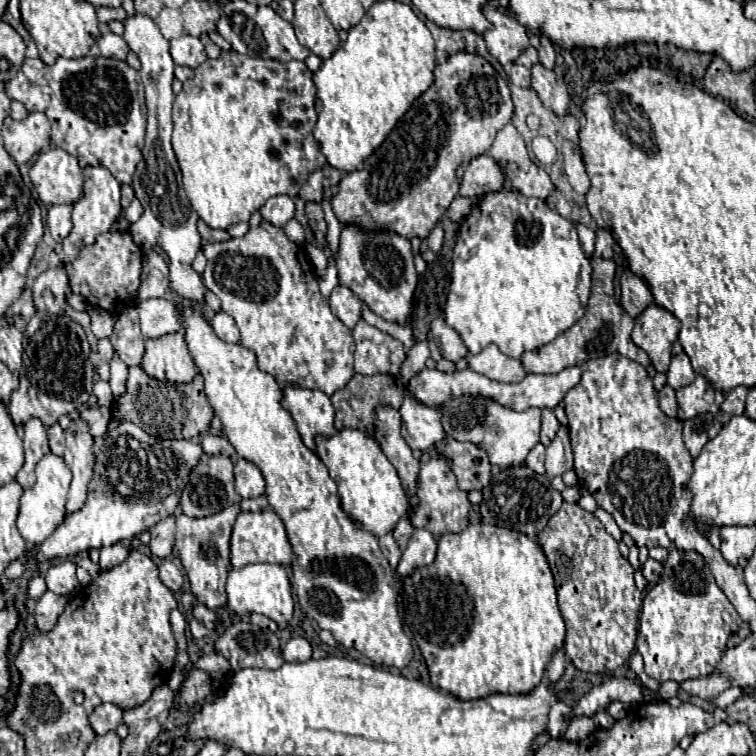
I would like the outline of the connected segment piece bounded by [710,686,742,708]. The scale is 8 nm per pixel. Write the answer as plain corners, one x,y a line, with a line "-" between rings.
730,686
728,690
724,690
724,692
720,692
716,698
712,698
710,704
712,704
714,708
726,708
726,706
730,706
740,694
742,694
742,690
740,690
738,686

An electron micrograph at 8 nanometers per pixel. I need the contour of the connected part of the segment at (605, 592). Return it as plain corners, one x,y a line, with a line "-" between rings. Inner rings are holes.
566,502
538,534
538,542
556,580
558,606
566,622
564,652
570,662
578,670
592,674
626,666
634,652
642,594
634,586
630,562
620,556
618,542
594,514

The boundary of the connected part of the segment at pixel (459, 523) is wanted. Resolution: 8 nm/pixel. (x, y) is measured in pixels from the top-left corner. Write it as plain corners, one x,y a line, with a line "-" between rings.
432,458
428,464
420,468
418,488
416,488
418,506
410,514
410,522
414,528
428,528
434,536
442,536
448,532
460,532
468,526
468,510
470,502
466,492
456,486
456,478
448,468
448,462
442,458

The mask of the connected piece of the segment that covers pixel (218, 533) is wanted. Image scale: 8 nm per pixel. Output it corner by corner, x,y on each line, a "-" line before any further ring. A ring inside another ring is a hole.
234,504
224,508
222,512
204,518
188,518
186,514
176,516
176,550
188,574
190,590
194,592
196,600
208,606
210,610
228,606
224,584
230,572
230,534
238,514
240,514
240,506

